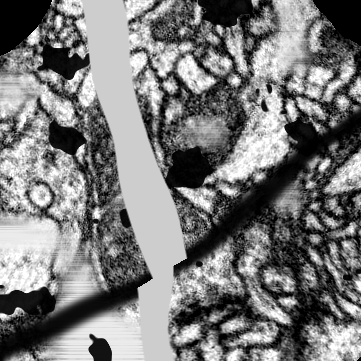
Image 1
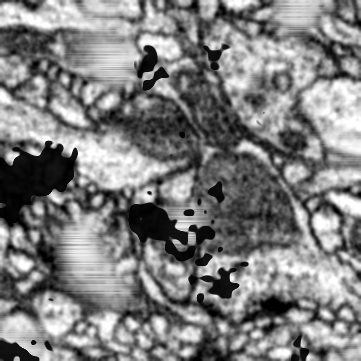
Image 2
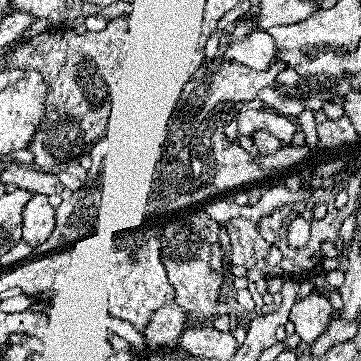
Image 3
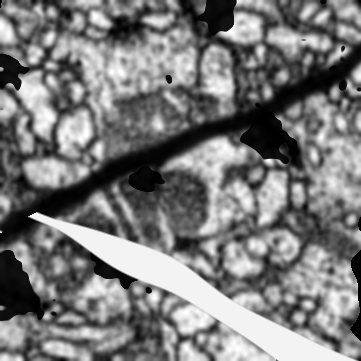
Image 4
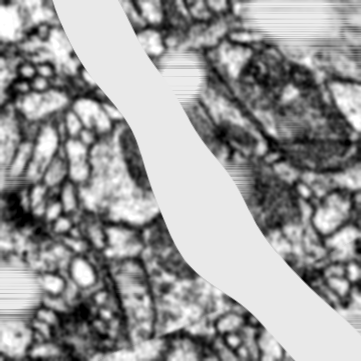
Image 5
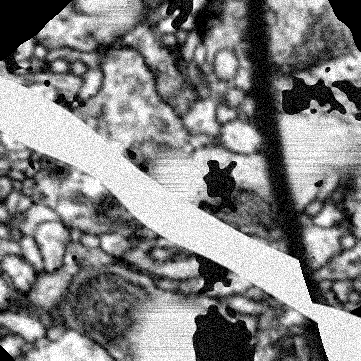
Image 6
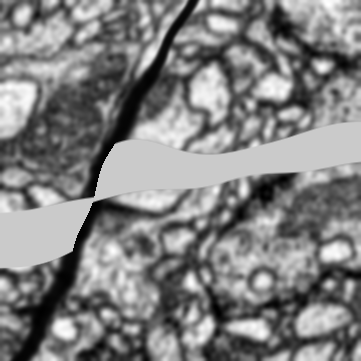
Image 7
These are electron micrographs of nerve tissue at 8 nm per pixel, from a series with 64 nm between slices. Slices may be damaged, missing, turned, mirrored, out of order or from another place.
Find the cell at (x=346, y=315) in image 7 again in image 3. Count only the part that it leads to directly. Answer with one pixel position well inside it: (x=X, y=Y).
(x=309, y=318)

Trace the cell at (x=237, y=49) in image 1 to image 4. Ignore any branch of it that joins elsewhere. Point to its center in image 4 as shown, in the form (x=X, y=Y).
(x=238, y=188)

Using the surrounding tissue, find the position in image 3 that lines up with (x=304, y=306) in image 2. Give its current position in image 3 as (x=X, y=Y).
(x=8, y=297)

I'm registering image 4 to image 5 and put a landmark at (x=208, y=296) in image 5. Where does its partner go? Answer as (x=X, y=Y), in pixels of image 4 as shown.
(x=139, y=71)

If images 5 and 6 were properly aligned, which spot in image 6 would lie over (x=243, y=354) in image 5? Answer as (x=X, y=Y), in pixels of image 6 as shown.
(x=51, y=67)

